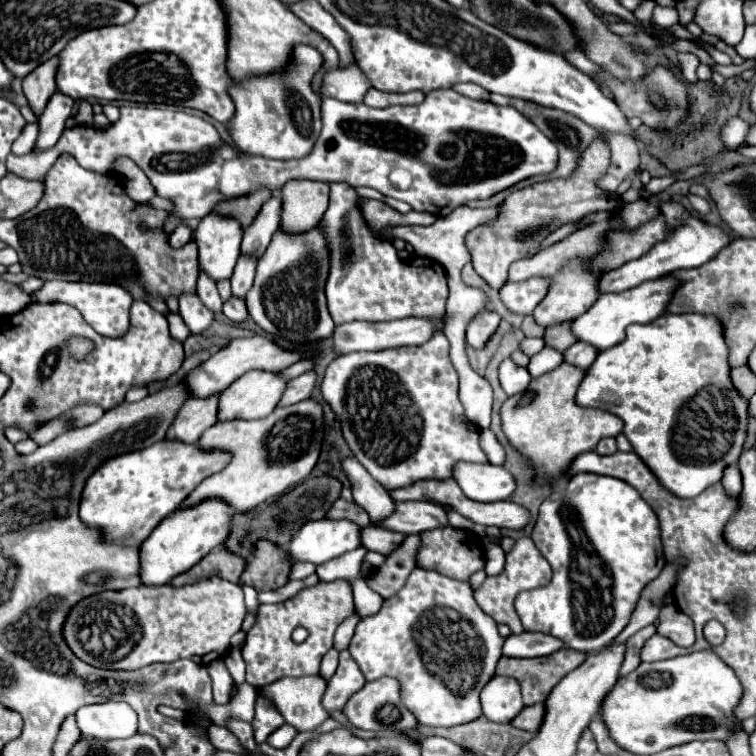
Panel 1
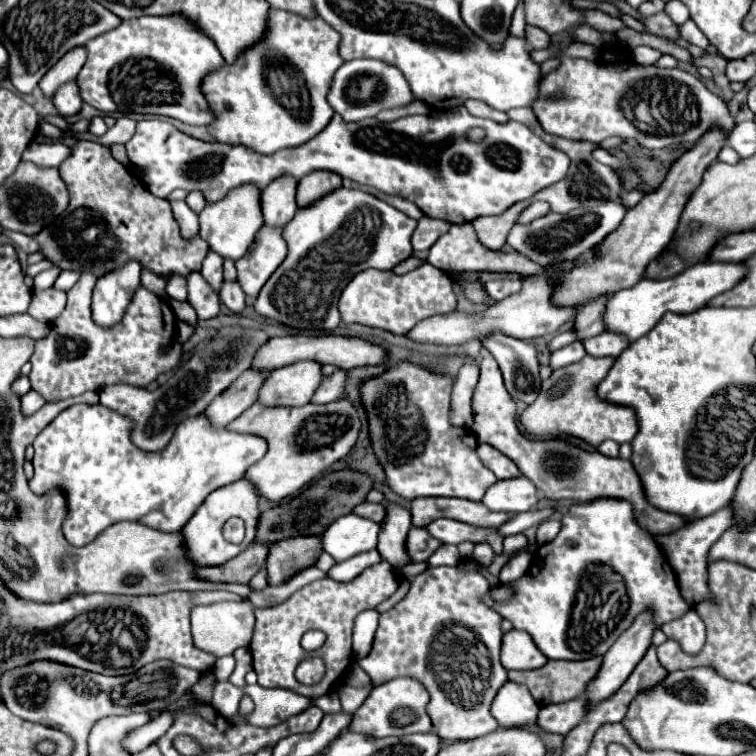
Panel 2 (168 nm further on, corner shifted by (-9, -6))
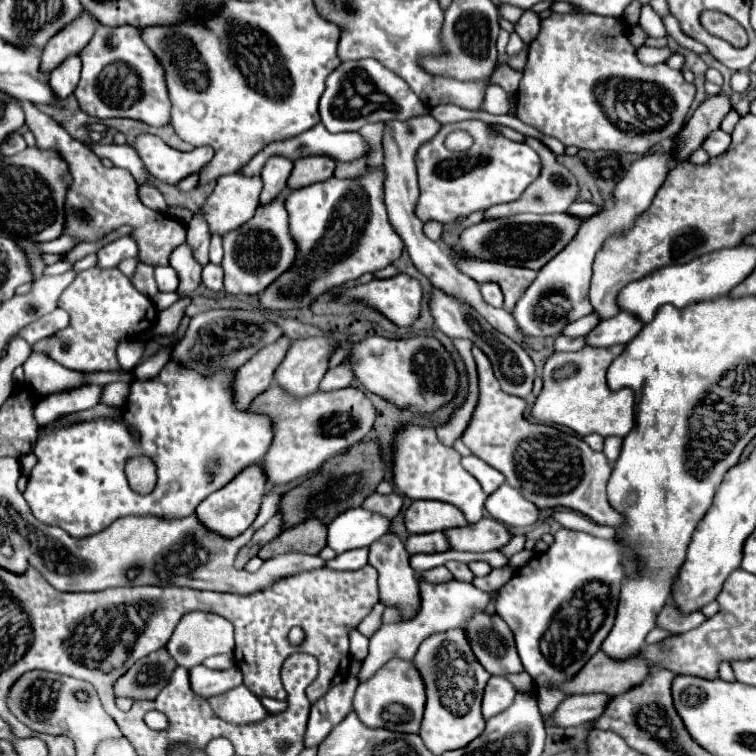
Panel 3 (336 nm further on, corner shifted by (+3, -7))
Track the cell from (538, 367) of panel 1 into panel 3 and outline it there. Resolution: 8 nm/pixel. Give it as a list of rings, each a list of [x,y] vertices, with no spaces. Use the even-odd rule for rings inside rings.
[[[558,336],[554,342],[554,352],[576,352],[584,348],[584,338],[566,338]]]

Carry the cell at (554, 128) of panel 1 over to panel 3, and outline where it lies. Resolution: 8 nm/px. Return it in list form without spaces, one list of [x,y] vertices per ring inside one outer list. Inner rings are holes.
[[[526,136],[526,144],[532,146],[538,156],[544,160],[544,172],[540,174],[538,180],[534,180],[526,190],[524,194],[516,200],[516,202],[508,202],[508,204],[500,204],[500,206],[492,206],[484,212],[484,220],[496,220],[500,216],[512,216],[512,214],[520,214],[520,212],[532,212],[532,214],[552,214],[552,212],[566,212],[576,200],[578,200],[578,194],[580,194],[580,186],[578,186],[578,180],[576,176],[562,164],[556,162],[556,154],[546,146],[542,144],[538,138],[532,138],[532,136]]]

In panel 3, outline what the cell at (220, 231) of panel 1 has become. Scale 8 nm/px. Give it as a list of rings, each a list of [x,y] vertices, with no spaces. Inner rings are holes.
[[[240,174],[222,176],[214,192],[202,204],[204,220],[208,222],[210,236],[226,236],[228,232],[246,224],[258,208],[262,180]]]

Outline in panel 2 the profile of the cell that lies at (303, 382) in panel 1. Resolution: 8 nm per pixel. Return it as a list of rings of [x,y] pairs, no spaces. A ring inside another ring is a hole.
[[[336,369],[330,377],[324,377],[318,391],[312,397],[312,403],[332,403],[344,395],[344,385],[348,379],[348,371]]]

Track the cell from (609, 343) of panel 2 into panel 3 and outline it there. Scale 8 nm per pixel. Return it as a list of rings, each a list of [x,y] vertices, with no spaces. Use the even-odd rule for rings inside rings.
[[[624,312],[616,314],[614,318],[602,320],[596,328],[592,328],[584,340],[586,346],[592,348],[610,348],[610,346],[618,346],[618,344],[628,344],[640,330],[644,324],[640,324],[640,320],[632,320],[632,316],[624,316]]]

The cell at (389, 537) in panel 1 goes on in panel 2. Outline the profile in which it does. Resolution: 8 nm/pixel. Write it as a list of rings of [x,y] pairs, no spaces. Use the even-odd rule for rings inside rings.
[[[412,527],[408,541],[406,541],[406,549],[408,555],[412,557],[412,561],[428,561],[428,557],[440,547],[442,543],[438,539],[434,539],[426,529],[418,529]]]

